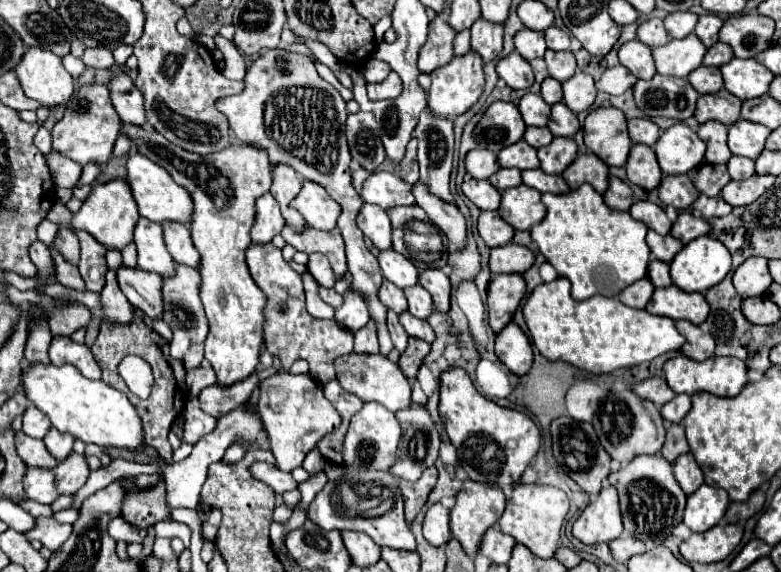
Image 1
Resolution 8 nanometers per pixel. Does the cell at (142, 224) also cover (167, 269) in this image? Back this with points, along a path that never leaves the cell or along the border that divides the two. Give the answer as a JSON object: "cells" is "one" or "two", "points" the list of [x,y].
{"cells":"one","points":[[147,248]]}

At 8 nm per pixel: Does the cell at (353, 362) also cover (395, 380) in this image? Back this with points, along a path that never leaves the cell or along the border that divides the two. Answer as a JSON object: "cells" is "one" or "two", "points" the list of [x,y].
{"cells":"one","points":[[372,377]]}

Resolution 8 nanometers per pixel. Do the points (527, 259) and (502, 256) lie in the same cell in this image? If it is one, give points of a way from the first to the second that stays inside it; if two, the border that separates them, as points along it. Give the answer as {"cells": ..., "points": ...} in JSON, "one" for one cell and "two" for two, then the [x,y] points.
{"cells":"one","points":[[514,259]]}

